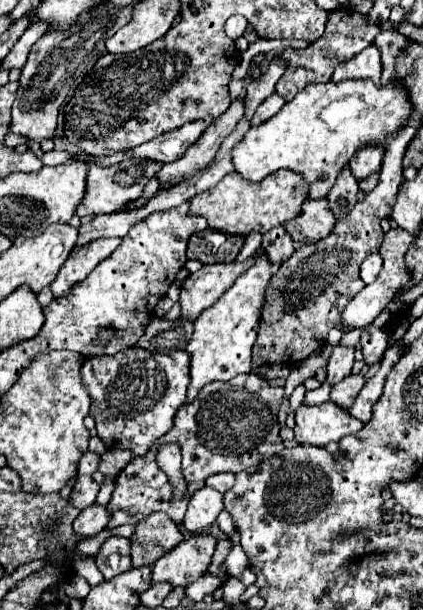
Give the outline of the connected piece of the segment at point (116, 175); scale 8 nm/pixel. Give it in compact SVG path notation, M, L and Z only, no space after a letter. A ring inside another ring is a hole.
M124 160L120 164L114 164L112 168L100 168L92 164L88 168L88 186L86 196L76 208L76 214L82 216L96 216L96 214L110 214L110 212L122 212L130 200L138 200L142 196L144 186L150 182L152 176L160 170L162 164L154 164L154 160Z

